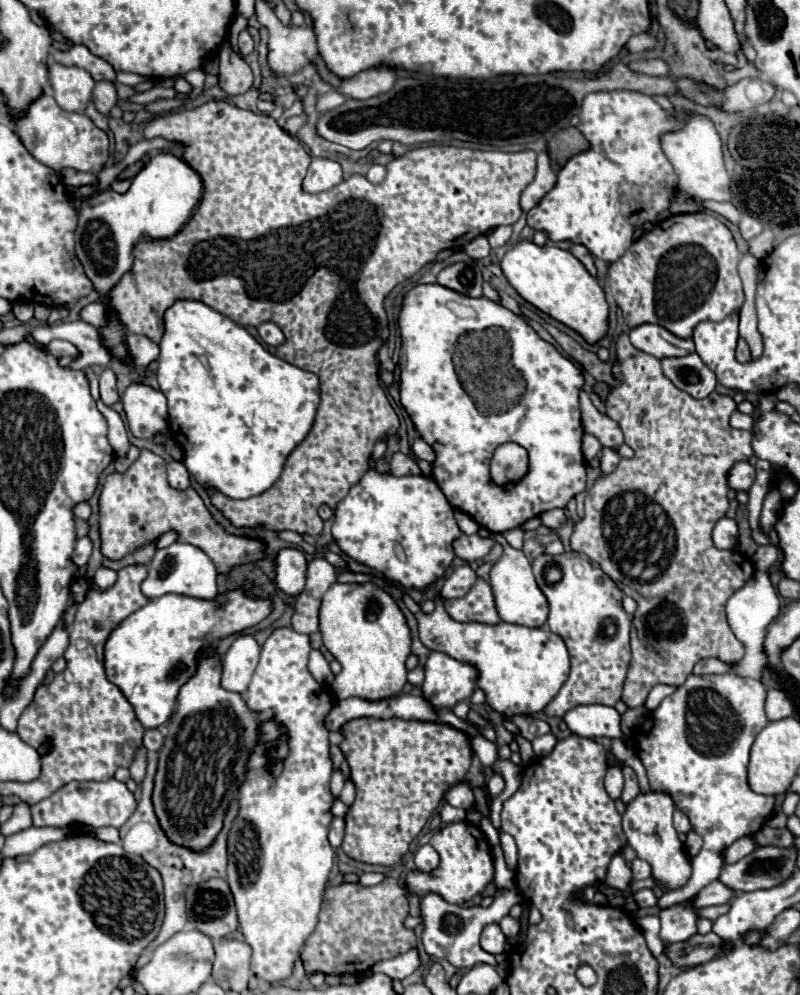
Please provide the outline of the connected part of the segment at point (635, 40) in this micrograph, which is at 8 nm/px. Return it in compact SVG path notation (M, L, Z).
M641 32L637 36L631 36L625 46L627 46L629 52L643 52L643 50L655 46L655 38L649 36L649 34L645 34L645 32Z

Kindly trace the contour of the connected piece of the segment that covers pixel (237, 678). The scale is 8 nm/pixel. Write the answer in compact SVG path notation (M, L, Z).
M237 636L237 640L231 644L231 648L227 650L221 666L223 666L223 674L221 674L221 686L229 692L239 692L245 694L249 680L255 672L255 666L259 662L259 644L255 642L253 636Z

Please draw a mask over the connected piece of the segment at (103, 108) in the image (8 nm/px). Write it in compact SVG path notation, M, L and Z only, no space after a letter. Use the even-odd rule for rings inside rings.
M99 80L93 88L93 96L91 96L95 108L101 112L101 114L109 114L109 110L117 104L117 90L115 90L115 84L113 82L107 82L107 80Z

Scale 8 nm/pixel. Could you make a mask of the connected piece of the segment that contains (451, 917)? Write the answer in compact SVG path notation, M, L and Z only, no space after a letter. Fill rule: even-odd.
M511 888L511 890L505 890L503 894L499 894L493 904L489 908L481 908L481 906L473 906L473 908L463 908L463 906L457 906L457 904L449 904L445 902L439 894L435 892L429 892L425 896L421 896L421 902L419 902L419 914L421 914L421 924L423 924L423 946L425 946L425 952L433 958L439 958L439 960L447 960L449 964L453 964L455 968L471 968L475 966L477 962L487 963L495 966L500 976L505 979L507 977L508 963L498 963L493 954L485 952L479 944L479 936L483 932L483 928L487 924L493 924L493 922L499 922L503 916L509 914L511 906L515 904L521 904L523 902L523 896L521 896L521 890L519 888Z

